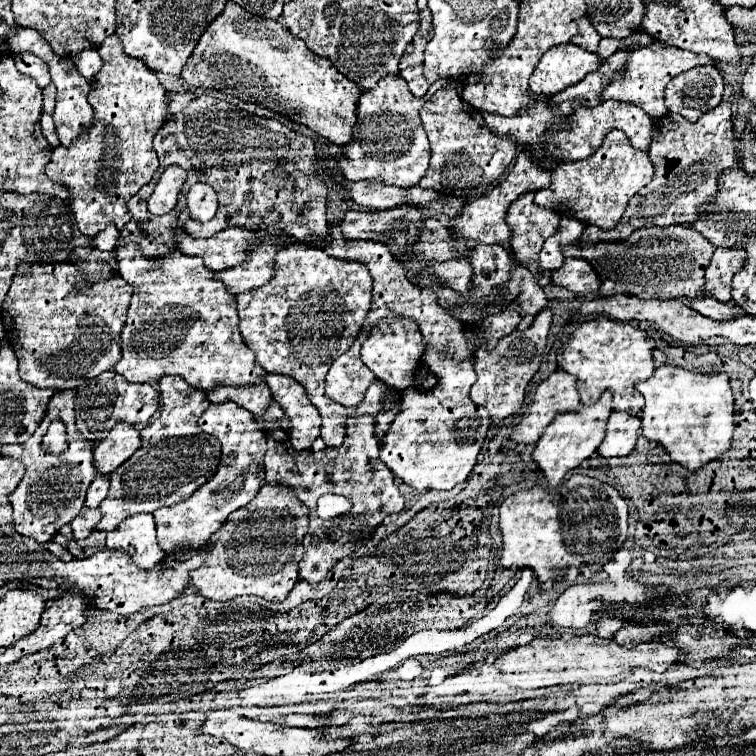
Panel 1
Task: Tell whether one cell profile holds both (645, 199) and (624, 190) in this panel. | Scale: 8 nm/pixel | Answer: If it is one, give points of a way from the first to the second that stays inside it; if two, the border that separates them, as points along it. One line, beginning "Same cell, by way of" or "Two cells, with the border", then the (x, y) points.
Two cells, with the border (613, 229), (624, 215), (630, 198), (652, 181), (654, 167), (650, 162), (650, 158)

